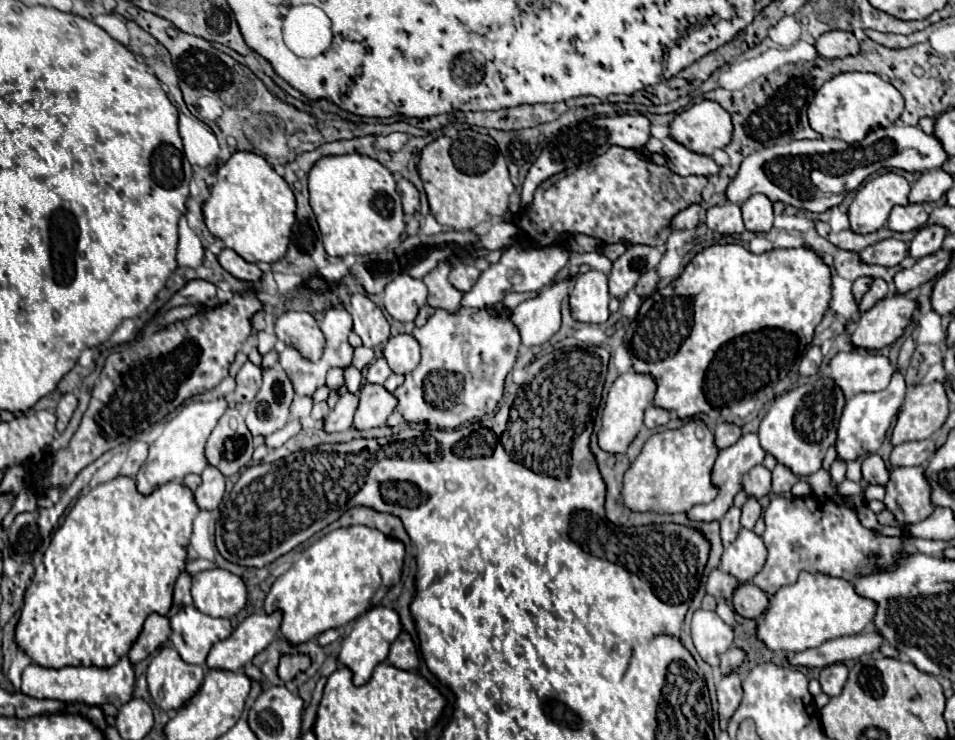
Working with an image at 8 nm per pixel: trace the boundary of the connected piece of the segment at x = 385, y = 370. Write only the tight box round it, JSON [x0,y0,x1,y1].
[366,357,392,383]

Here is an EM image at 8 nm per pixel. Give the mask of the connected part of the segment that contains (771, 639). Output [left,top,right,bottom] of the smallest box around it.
[756,571,876,653]

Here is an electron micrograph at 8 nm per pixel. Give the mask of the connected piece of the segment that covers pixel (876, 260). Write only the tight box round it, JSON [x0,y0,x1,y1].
[860,239,908,265]

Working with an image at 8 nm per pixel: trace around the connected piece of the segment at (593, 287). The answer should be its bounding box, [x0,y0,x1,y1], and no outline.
[570,269,610,323]

